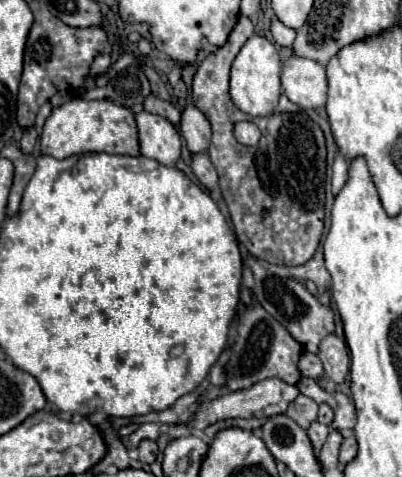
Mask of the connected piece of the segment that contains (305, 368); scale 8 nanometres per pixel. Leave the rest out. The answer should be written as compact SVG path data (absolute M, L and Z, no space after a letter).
M303 353L301 361L299 361L299 371L303 377L313 377L313 379L321 379L325 375L325 369L323 369L319 357L313 353Z

